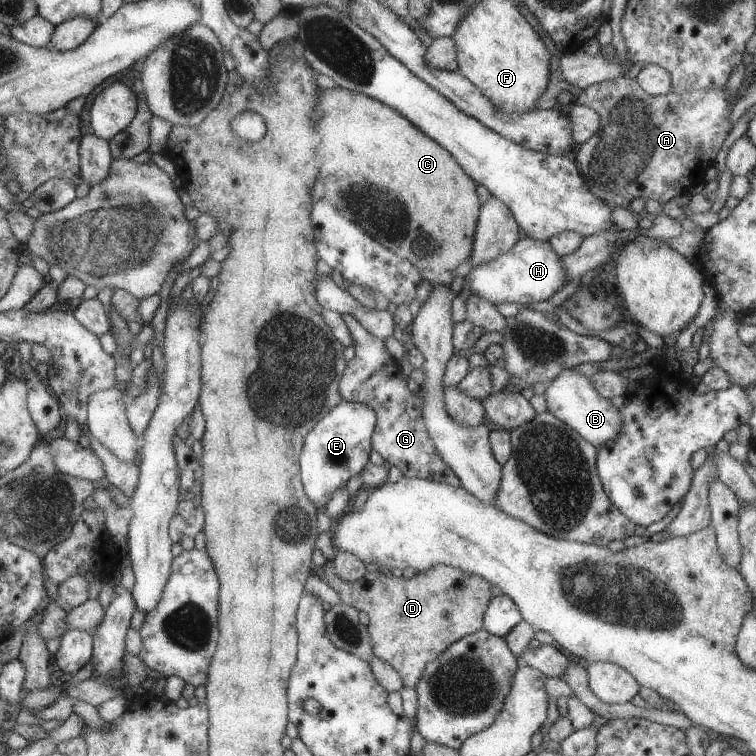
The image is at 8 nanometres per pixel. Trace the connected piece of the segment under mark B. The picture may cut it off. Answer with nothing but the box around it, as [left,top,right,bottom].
[545,369,622,450]

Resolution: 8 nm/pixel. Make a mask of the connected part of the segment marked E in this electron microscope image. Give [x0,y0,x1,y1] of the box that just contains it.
[300,400,376,513]

